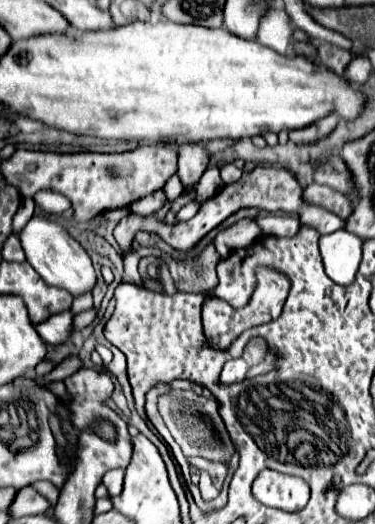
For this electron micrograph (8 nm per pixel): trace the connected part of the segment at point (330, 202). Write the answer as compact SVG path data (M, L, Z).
M317 183L307 185L305 199L307 199L307 203L317 203L321 207L325 205L329 211L337 213L341 219L347 219L353 213L353 201L327 185L317 185Z

